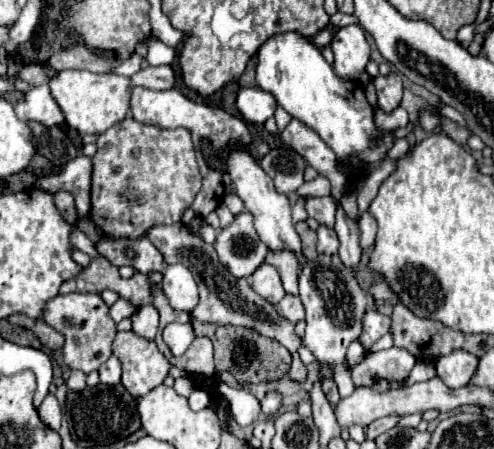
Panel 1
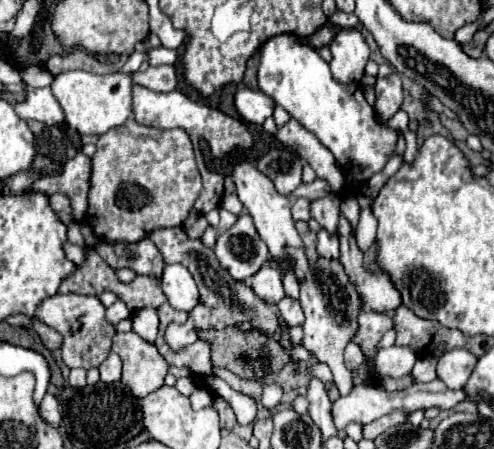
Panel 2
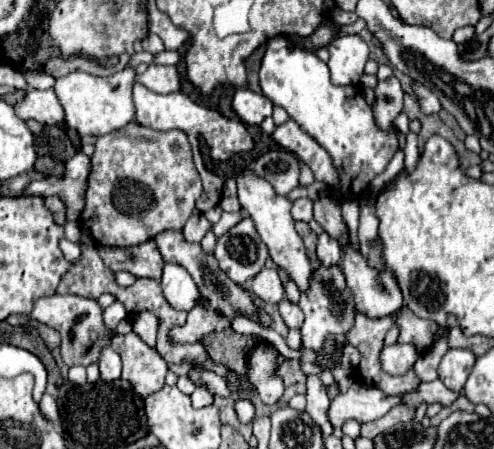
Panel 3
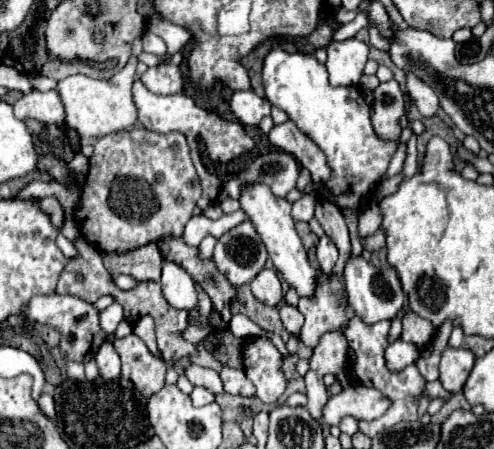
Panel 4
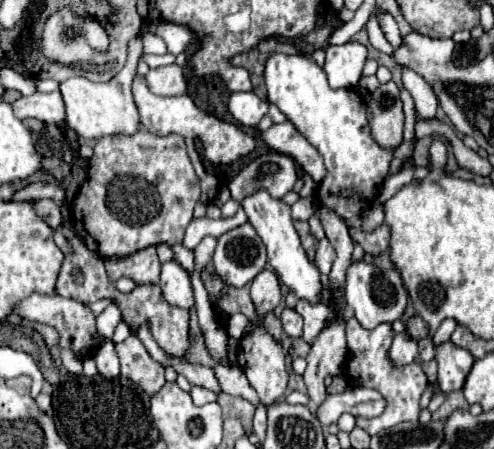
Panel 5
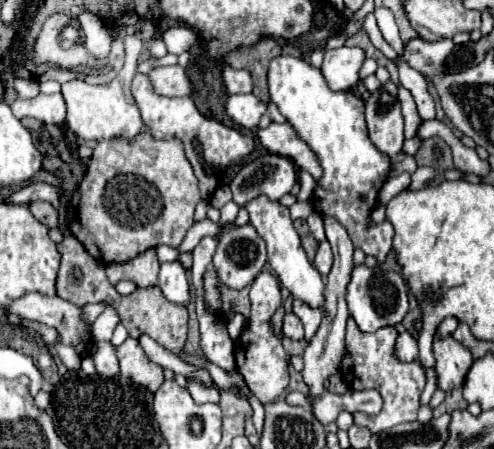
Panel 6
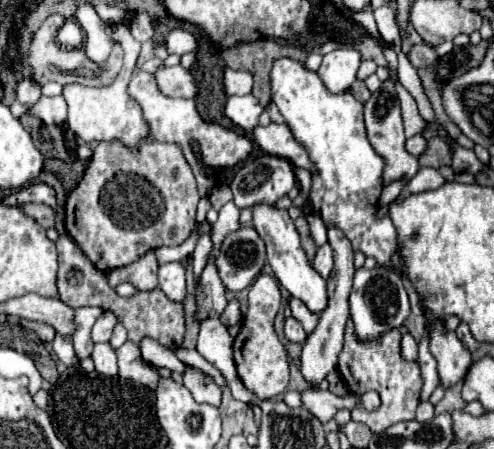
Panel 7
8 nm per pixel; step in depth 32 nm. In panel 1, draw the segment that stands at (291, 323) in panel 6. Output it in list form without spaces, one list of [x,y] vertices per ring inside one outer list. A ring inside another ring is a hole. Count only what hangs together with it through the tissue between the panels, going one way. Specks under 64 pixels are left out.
[[[286,294],[278,304],[276,304],[278,312],[282,316],[286,316],[290,322],[298,322],[304,318],[304,306],[300,304],[300,296],[292,296],[292,294]]]

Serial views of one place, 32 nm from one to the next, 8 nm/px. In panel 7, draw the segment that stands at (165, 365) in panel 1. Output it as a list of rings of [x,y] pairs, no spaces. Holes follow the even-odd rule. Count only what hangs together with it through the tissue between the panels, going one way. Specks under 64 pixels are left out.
[[[126,340],[118,350],[118,368],[120,368],[120,376],[122,378],[128,378],[128,380],[134,380],[138,384],[144,384],[148,388],[156,388],[160,384],[160,370],[152,364],[148,364],[144,358],[142,358],[142,352],[140,352],[140,346],[132,340]]]

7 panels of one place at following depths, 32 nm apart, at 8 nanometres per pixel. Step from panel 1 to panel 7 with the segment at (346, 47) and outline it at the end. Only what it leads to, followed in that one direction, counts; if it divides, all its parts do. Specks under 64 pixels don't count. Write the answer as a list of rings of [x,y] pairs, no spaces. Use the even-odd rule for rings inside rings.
[[[338,48],[334,52],[324,54],[318,74],[330,92],[334,94],[348,92],[350,86],[356,82],[356,72],[360,68],[360,62],[362,56],[358,50]]]

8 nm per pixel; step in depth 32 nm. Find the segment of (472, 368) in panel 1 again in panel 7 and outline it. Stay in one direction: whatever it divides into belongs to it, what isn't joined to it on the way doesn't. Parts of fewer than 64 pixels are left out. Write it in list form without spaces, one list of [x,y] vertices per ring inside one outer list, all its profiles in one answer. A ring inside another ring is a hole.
[[[442,320],[432,322],[430,352],[438,360],[438,374],[442,388],[458,384],[472,366],[470,352],[462,346],[462,342],[456,338],[454,332],[444,332]]]

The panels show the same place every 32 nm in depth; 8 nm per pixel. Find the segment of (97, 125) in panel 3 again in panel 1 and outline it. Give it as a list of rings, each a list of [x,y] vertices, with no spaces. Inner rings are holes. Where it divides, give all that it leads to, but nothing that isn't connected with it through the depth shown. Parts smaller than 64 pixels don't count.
[[[62,70],[50,78],[48,86],[70,128],[78,130],[80,134],[100,134],[126,118],[130,102],[128,82],[128,78],[116,74],[88,76],[88,70]]]

